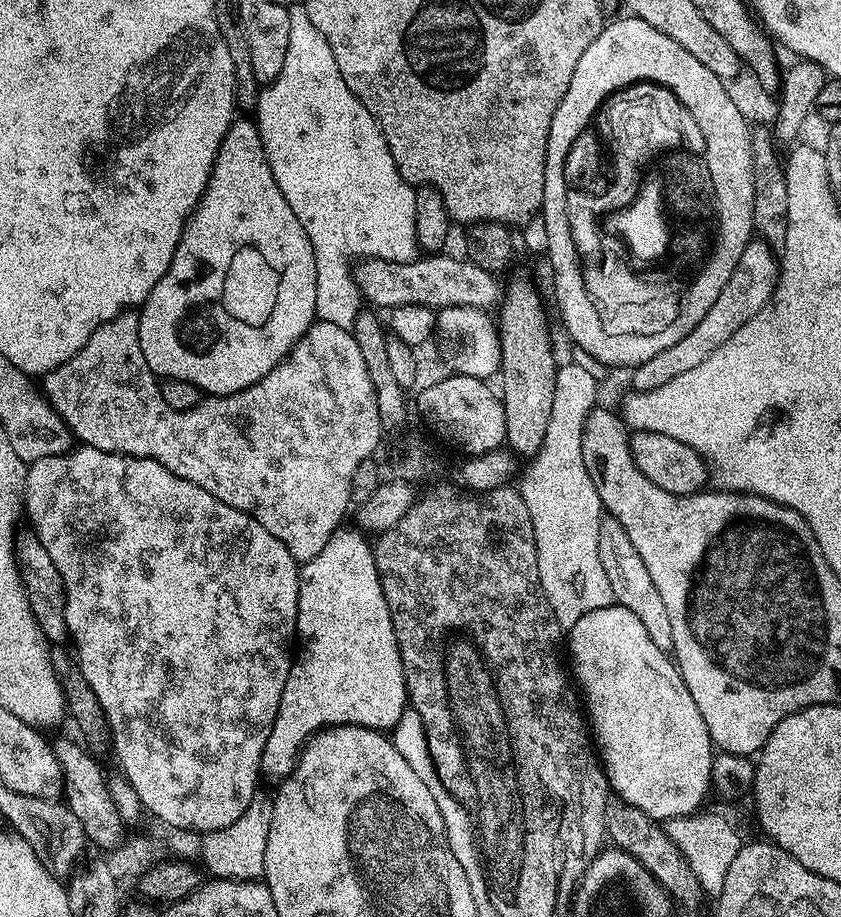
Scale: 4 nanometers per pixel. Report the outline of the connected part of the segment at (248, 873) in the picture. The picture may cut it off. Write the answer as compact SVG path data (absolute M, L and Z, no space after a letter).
M257 794L230 826L205 833L201 837L200 854L205 864L203 867L211 877L224 880L257 880L263 877L266 838L269 837L269 824L272 817L271 797L263 796Z

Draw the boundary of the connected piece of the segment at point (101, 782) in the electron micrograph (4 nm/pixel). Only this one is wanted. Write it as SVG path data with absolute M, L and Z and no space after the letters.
M60 740L51 747L64 779L63 803L67 804L70 810L74 810L78 822L82 822L85 837L91 843L93 840L98 847L104 848L103 850L119 847L126 836L124 834L126 822L118 814L118 808L114 806L105 773L100 773L100 766L96 762L97 757L83 743L75 744L72 740Z

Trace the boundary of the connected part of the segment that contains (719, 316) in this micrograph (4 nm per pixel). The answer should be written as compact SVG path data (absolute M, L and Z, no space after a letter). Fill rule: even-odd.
M752 239L746 246L746 250L742 250L730 282L726 282L722 294L718 294L714 306L710 306L710 310L706 313L706 318L702 318L702 322L698 322L698 326L694 326L690 334L686 334L688 368L694 370L694 366L706 362L706 358L710 358L714 350L718 350L718 346L722 346L722 342L730 338L730 334L742 330L742 326L746 326L750 318L754 318L762 309L767 308L776 295L779 282L780 262L777 253L773 252L772 247L764 240Z

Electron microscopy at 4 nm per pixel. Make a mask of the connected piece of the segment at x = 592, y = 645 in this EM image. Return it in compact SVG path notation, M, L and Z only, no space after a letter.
M615 602L602 610L590 610L590 614L582 614L582 618L578 618L578 622L572 624L566 636L566 652L567 655L568 652L572 655L570 672L578 685L579 691L582 693L582 700L586 705L587 715L590 717L590 732L594 737L599 759L602 761L604 773L608 778L609 789L615 795L617 792L620 795L617 797L623 803L630 806L638 806L638 810L642 810L649 818L657 822L667 822L679 816L691 816L701 811L705 807L704 799L707 798L708 794L710 796L713 791L712 760L714 757L714 745L710 734L706 730L706 722L702 722L702 714L698 714L698 702L694 702L694 698L682 678L680 669L676 667L675 659L658 646L654 646L654 641L650 639L650 634L646 634L646 626L642 626L642 621L634 614L630 614L630 610L626 610Z

